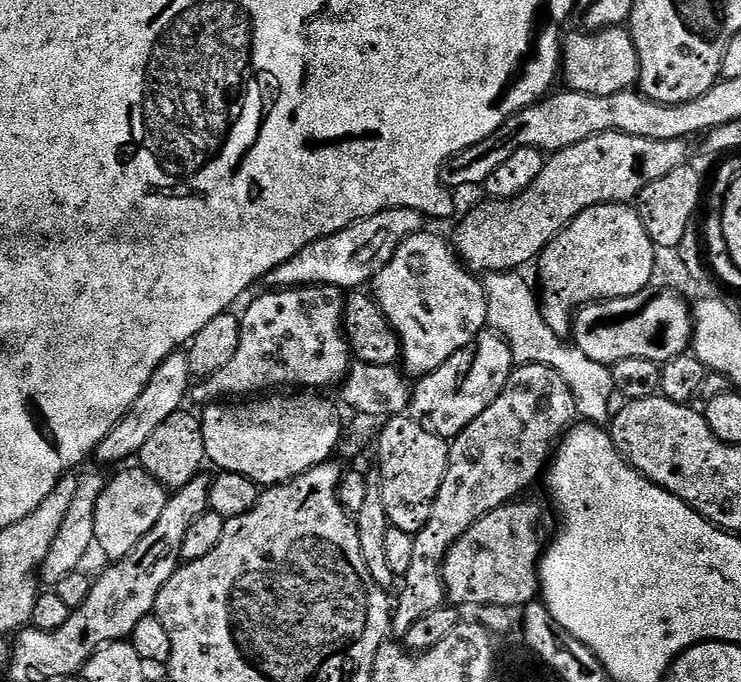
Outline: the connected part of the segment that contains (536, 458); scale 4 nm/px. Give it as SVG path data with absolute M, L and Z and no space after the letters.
M522 365L513 371L500 397L490 406L486 406L486 410L482 410L482 414L478 414L478 418L474 418L474 422L470 422L470 426L462 429L451 441L446 478L438 490L434 510L430 512L430 522L414 537L414 558L410 562L410 570L402 578L402 584L405 584L404 597L394 604L391 631L395 635L397 632L397 637L403 638L410 626L414 626L414 622L445 603L442 575L444 556L480 518L490 514L496 507L515 501L521 494L527 493L524 491L539 476L541 479L545 475L558 447L558 441L573 427L576 419L574 397L561 374L548 365Z

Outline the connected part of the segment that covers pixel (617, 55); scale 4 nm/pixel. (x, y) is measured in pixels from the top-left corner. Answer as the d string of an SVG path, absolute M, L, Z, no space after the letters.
M627 27L605 28L603 32L577 30L562 44L562 80L573 92L609 96L627 92L640 79L640 59Z

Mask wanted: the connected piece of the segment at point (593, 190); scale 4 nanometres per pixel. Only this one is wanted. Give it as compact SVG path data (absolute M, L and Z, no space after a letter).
M599 132L596 136L586 138L560 152L553 152L545 159L542 174L534 178L534 182L522 194L512 200L489 199L488 204L480 204L473 212L464 216L460 229L456 232L454 248L459 259L473 273L490 272L499 274L520 270L523 264L537 259L544 247L555 238L575 218L590 206L599 204L628 204L635 201L641 190L650 182L658 182L658 178L666 178L670 170L678 170L689 163L688 140L667 140L658 142L650 138L638 138L621 132Z

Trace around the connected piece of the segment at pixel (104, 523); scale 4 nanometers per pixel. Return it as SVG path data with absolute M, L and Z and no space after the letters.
M127 468L120 470L125 472L118 473L113 480L109 479L105 483L94 510L95 547L101 548L112 562L126 559L138 546L138 542L142 542L142 538L154 530L154 522L162 518L170 495L169 489L158 483L143 468Z

